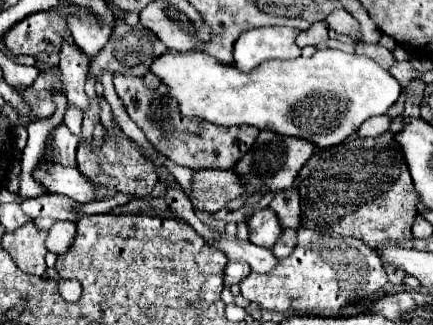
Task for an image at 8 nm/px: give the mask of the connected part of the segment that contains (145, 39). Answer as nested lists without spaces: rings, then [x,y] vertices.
[[[119,23],[119,25],[113,29],[113,35],[111,35],[111,39],[107,41],[107,45],[103,47],[103,51],[99,51],[99,55],[95,57],[95,61],[89,65],[89,73],[91,73],[95,79],[99,79],[99,73],[105,71],[105,69],[111,71],[111,73],[121,71],[123,75],[143,77],[143,75],[149,71],[151,63],[153,63],[157,57],[161,57],[163,53],[167,53],[167,47],[163,45],[163,41],[161,41],[153,31],[149,31],[147,27],[143,27],[141,23],[135,25],[135,27],[131,27],[131,25],[127,25],[127,23]]]

